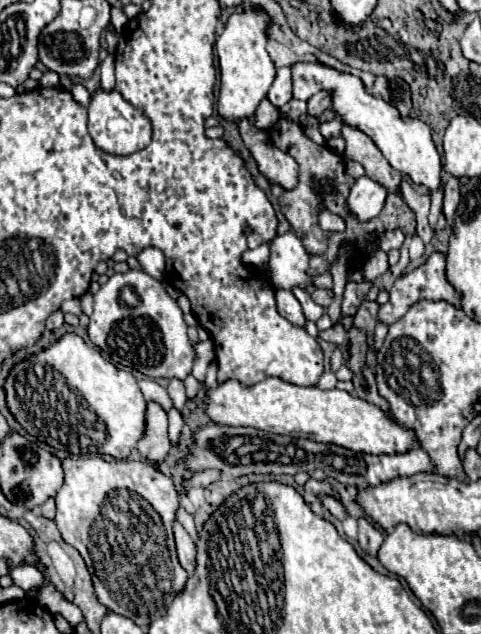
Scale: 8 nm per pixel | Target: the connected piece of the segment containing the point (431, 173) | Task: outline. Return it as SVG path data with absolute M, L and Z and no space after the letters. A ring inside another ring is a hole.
M296 62L290 68L292 68L294 99L308 101L316 92L328 90L332 94L332 110L336 112L336 116L344 124L364 132L396 170L410 176L414 184L424 184L428 190L436 190L440 186L442 160L432 142L428 124L424 124L418 118L400 116L400 112L396 108L392 108L392 104L368 94L358 76L340 72L340 70L324 66L320 62Z

